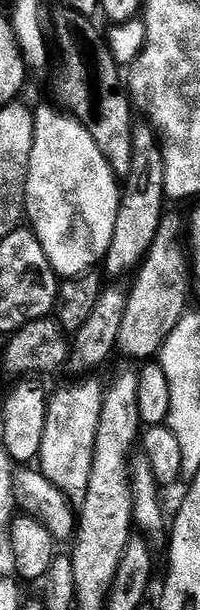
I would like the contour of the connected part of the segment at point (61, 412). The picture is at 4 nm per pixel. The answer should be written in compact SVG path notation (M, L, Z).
M95 376L84 378L87 378L84 382L63 386L56 394L52 393L48 397L45 436L41 436L41 448L37 459L39 473L48 478L76 508L82 507L89 492L97 428L101 424L105 393L104 383L99 383Z

